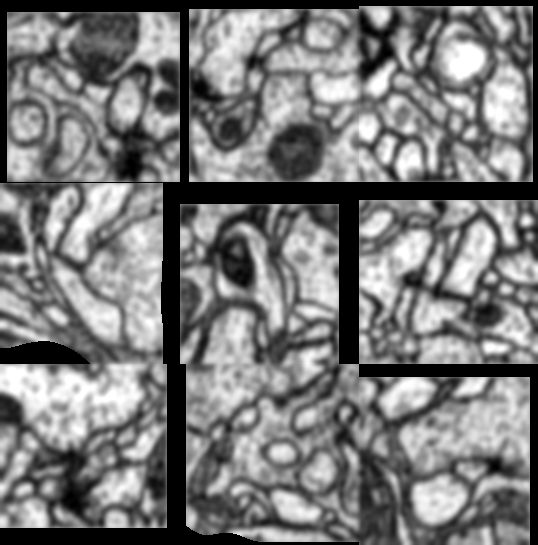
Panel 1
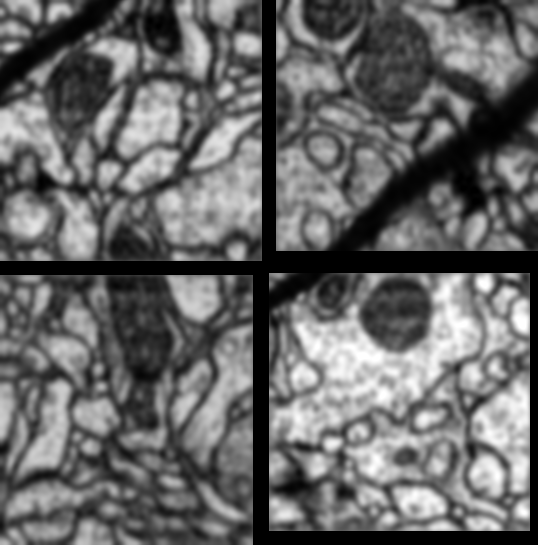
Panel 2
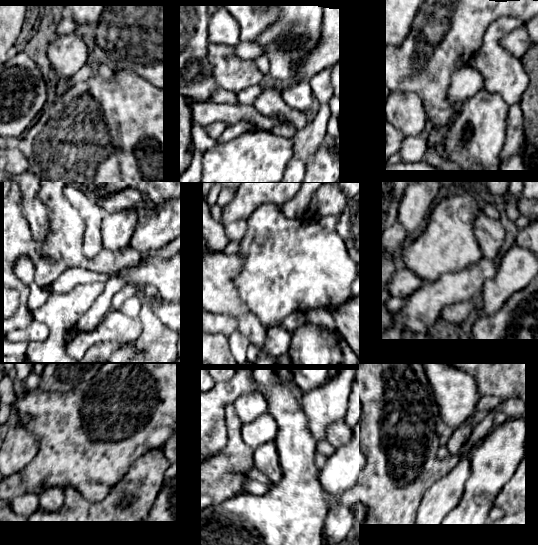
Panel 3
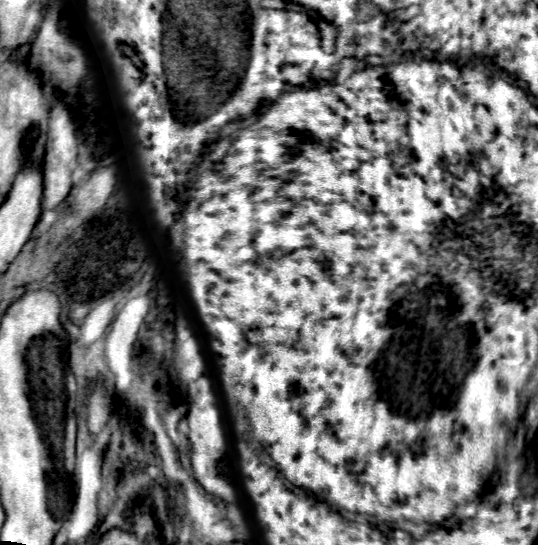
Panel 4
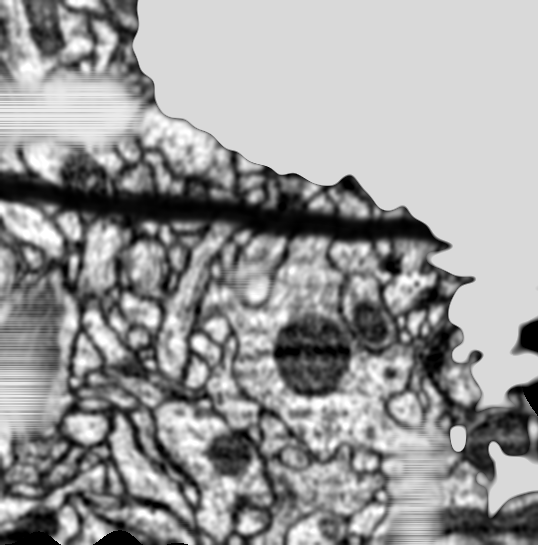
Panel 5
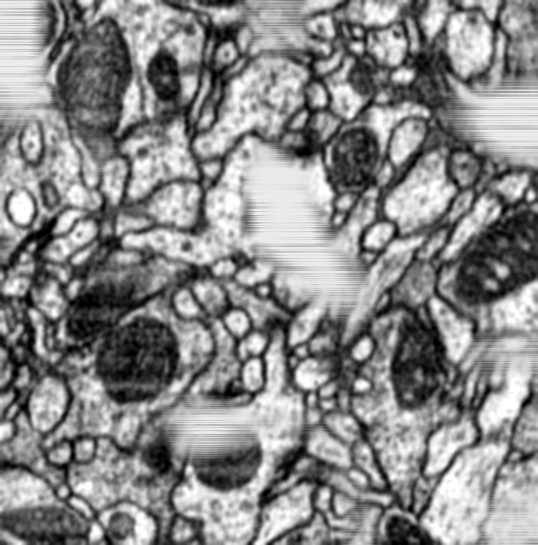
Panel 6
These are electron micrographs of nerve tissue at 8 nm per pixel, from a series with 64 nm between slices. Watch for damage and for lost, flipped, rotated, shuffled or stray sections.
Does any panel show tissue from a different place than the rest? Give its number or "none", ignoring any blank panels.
4

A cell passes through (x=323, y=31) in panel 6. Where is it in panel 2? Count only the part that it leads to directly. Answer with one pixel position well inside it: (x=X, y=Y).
(x=56, y=10)

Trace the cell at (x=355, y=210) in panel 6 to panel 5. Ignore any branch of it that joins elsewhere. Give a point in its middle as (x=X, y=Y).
(x=100, y=246)

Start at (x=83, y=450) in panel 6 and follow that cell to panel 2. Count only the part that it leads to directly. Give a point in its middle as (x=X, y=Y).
(x=361, y=430)

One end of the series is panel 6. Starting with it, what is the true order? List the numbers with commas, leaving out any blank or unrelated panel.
6, 3, 5, 2, 1

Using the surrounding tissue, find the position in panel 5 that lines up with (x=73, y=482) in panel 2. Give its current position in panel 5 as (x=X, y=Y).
(x=111, y=493)

